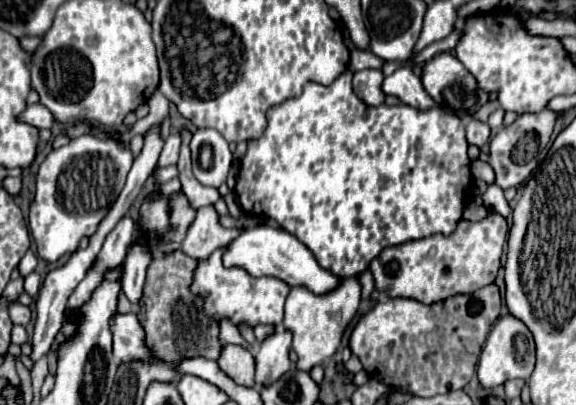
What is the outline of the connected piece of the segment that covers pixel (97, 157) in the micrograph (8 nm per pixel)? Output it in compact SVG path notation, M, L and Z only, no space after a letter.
M89 134L71 140L45 158L37 174L37 194L29 210L29 230L43 260L57 262L61 256L75 252L83 236L91 236L97 230L117 200L119 190L123 190L131 164L133 154L127 146Z

